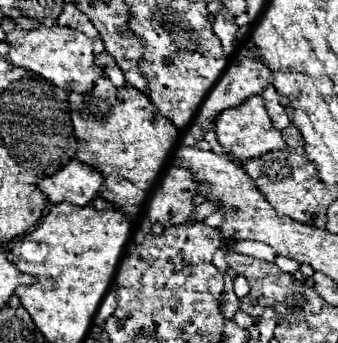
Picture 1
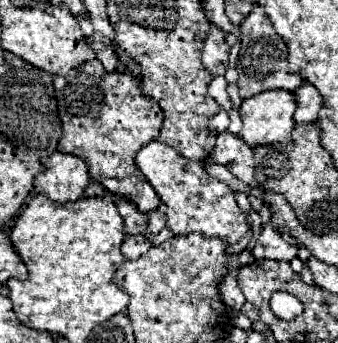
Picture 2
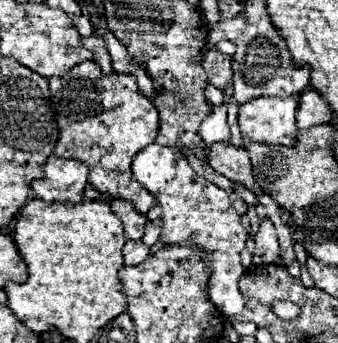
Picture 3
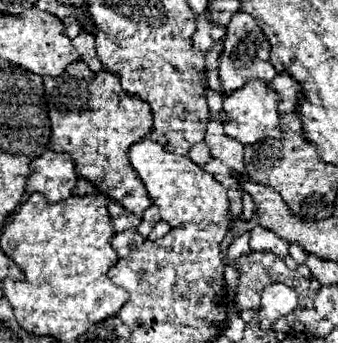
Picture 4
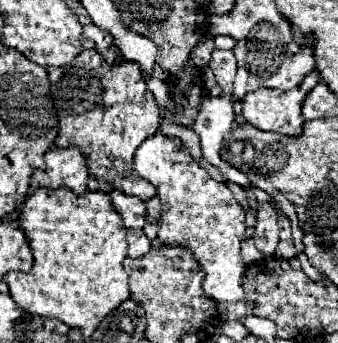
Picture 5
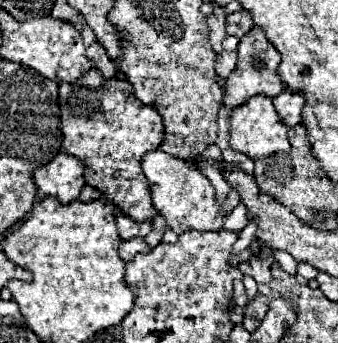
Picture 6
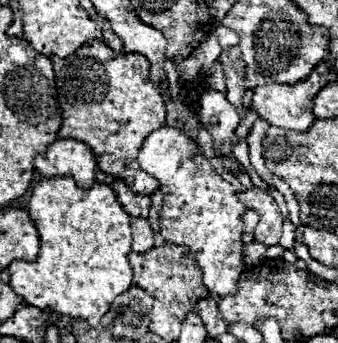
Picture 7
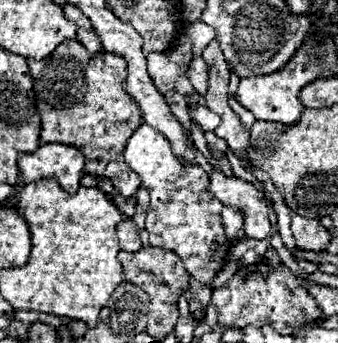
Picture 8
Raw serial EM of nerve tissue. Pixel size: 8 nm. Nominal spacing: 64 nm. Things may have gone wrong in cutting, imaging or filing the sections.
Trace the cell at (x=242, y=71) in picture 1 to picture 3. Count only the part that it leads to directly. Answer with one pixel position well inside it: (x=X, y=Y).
(x=263, y=66)

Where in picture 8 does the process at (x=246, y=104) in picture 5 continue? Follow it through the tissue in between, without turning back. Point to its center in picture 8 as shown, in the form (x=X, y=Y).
(x=275, y=98)

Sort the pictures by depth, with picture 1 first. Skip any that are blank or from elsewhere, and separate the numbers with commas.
1, 6, 4, 2, 3, 5, 7, 8

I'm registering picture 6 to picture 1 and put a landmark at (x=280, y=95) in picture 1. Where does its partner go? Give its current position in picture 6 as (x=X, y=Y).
(x=287, y=99)

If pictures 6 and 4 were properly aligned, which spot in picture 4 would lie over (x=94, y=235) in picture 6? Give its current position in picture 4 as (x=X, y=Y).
(x=87, y=231)

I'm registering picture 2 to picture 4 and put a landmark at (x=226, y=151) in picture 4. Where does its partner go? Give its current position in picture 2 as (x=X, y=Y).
(x=236, y=159)

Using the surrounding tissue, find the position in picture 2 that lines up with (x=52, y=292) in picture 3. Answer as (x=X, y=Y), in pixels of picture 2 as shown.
(x=54, y=285)

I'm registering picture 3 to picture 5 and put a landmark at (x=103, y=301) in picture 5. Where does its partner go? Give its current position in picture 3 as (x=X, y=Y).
(x=101, y=308)

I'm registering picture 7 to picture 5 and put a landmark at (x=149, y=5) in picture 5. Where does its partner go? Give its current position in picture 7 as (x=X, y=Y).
(x=157, y=0)

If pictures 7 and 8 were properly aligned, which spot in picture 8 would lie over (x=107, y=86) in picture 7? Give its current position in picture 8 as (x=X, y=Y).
(x=87, y=90)

